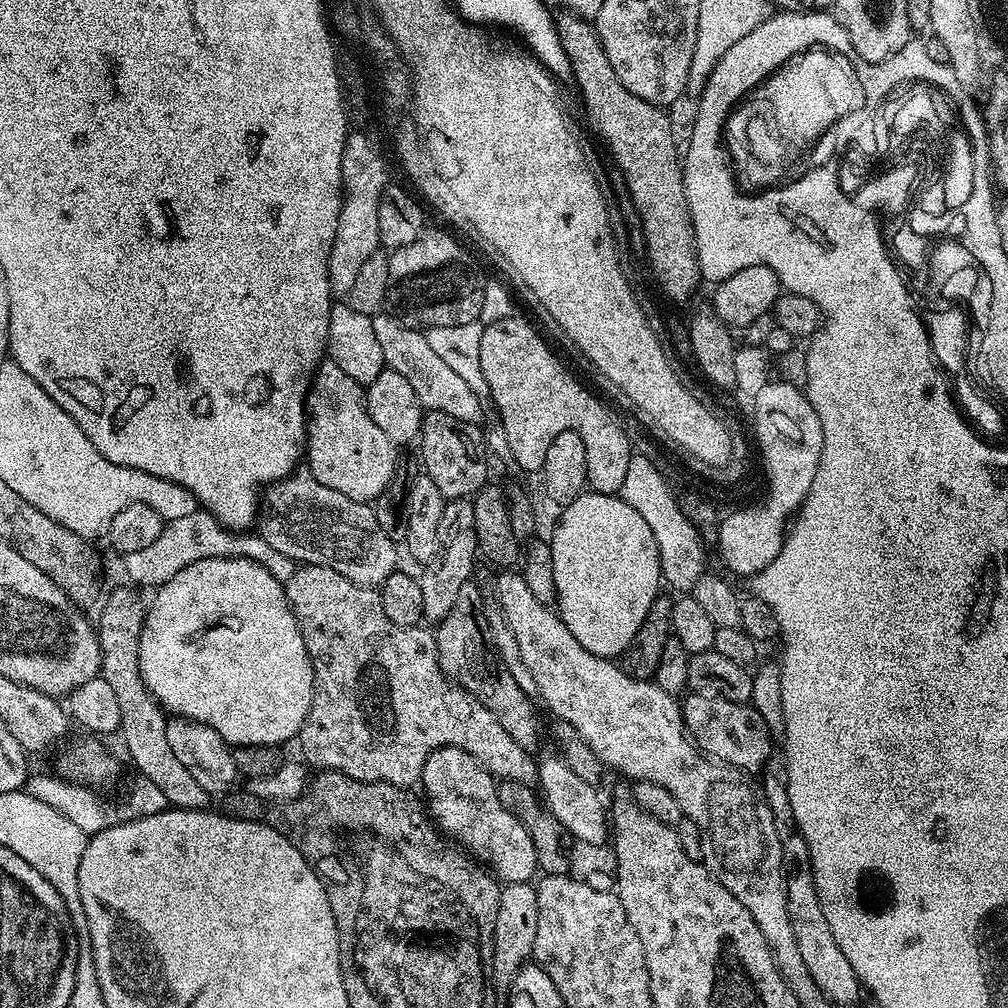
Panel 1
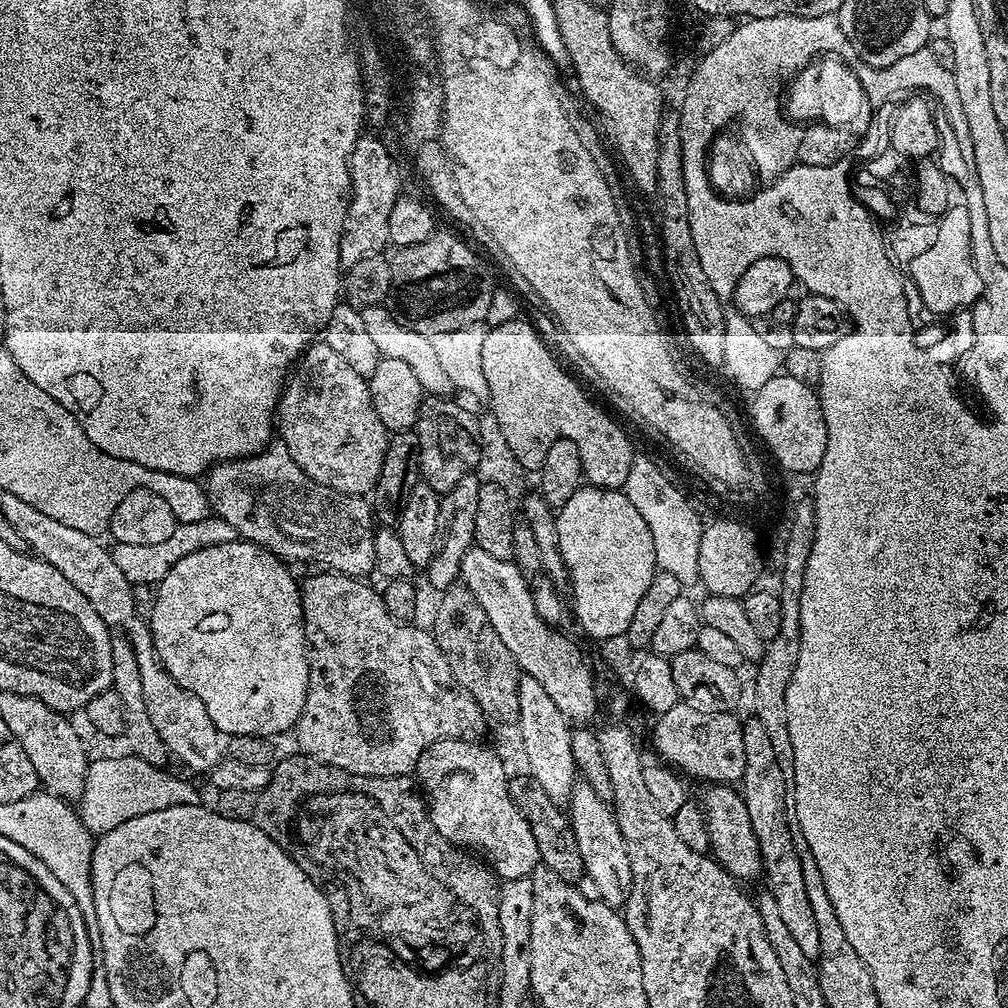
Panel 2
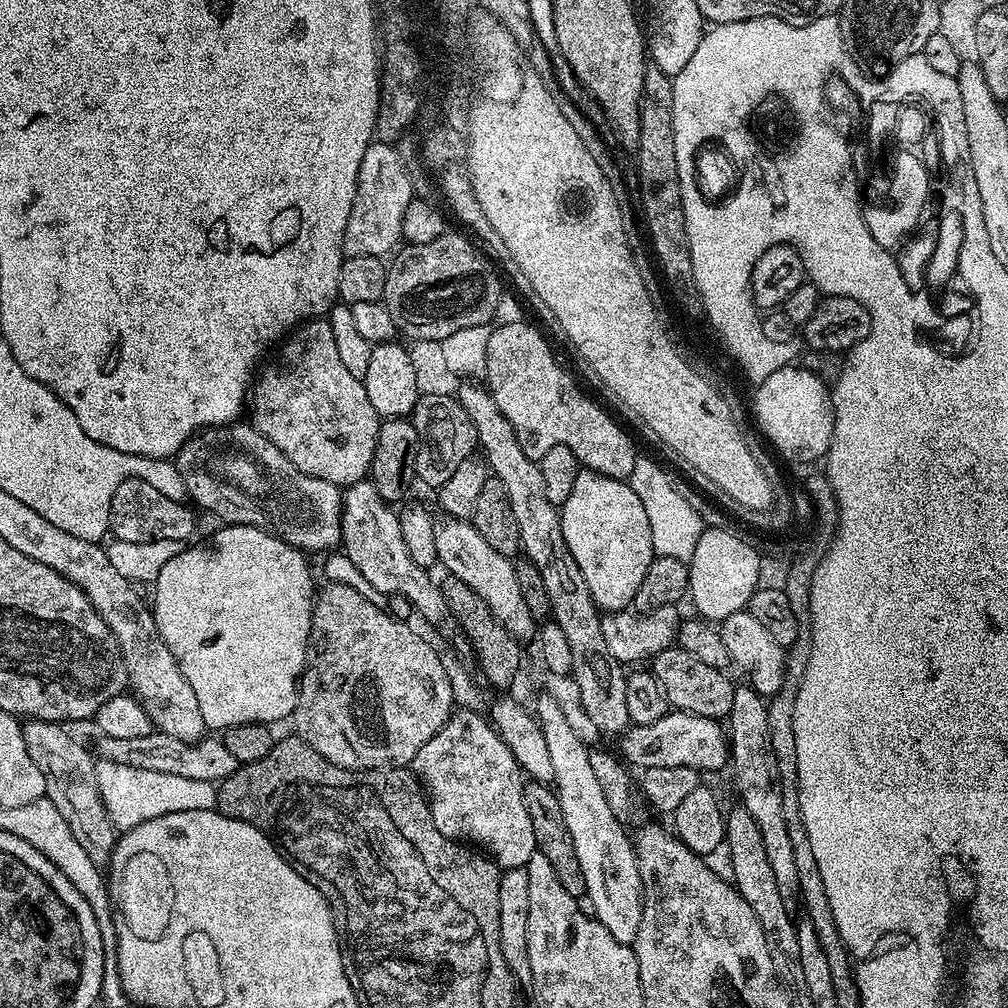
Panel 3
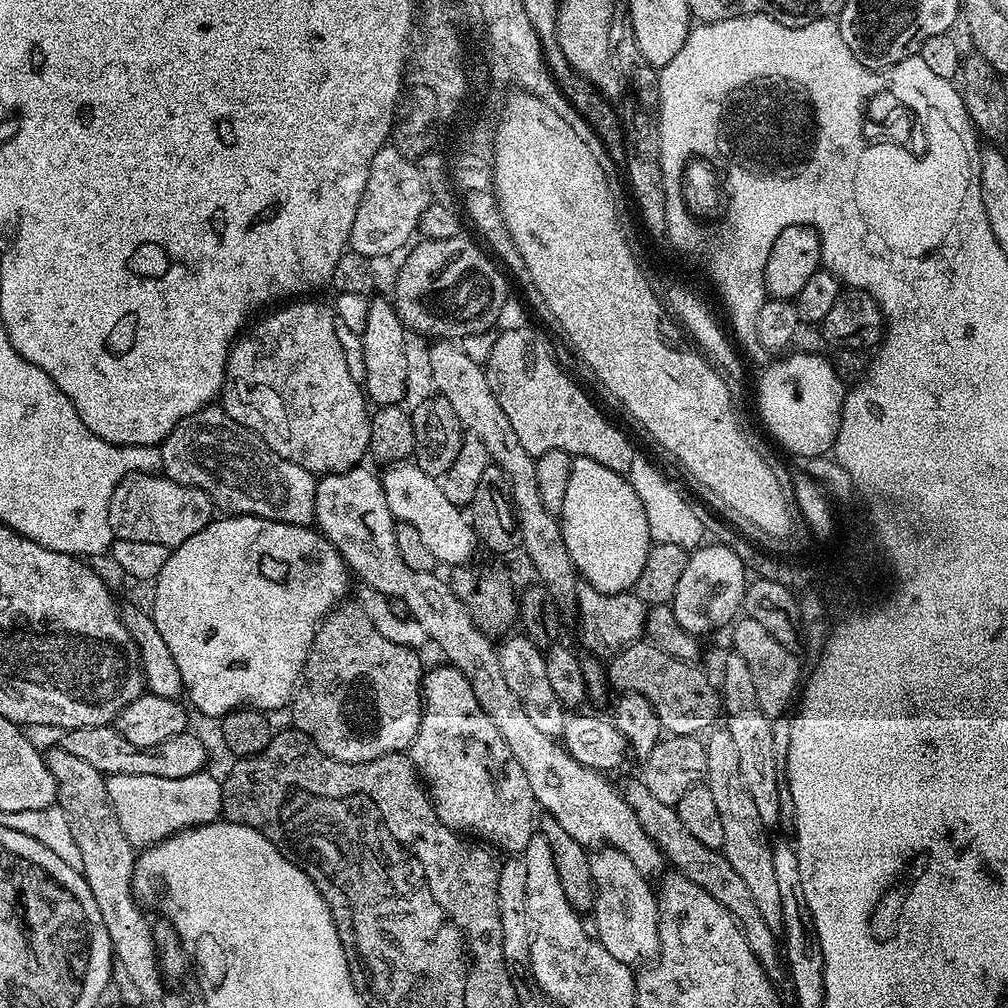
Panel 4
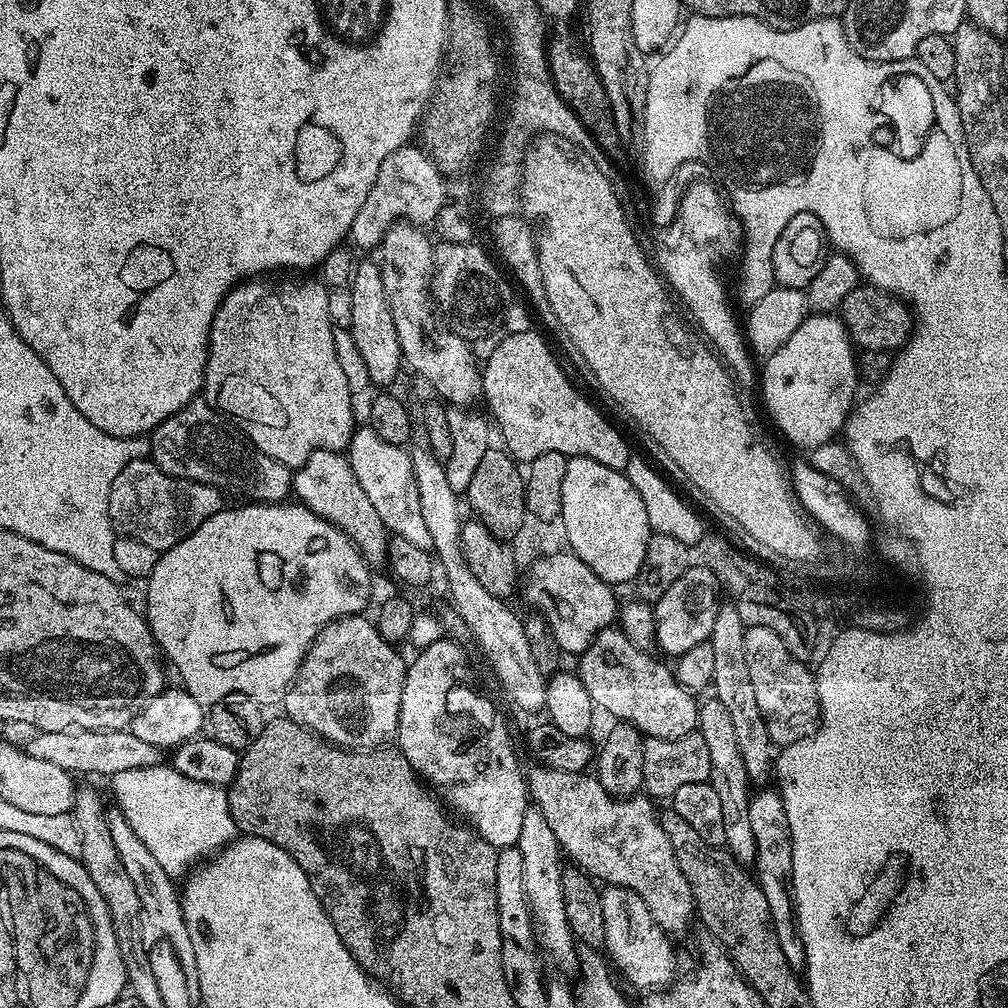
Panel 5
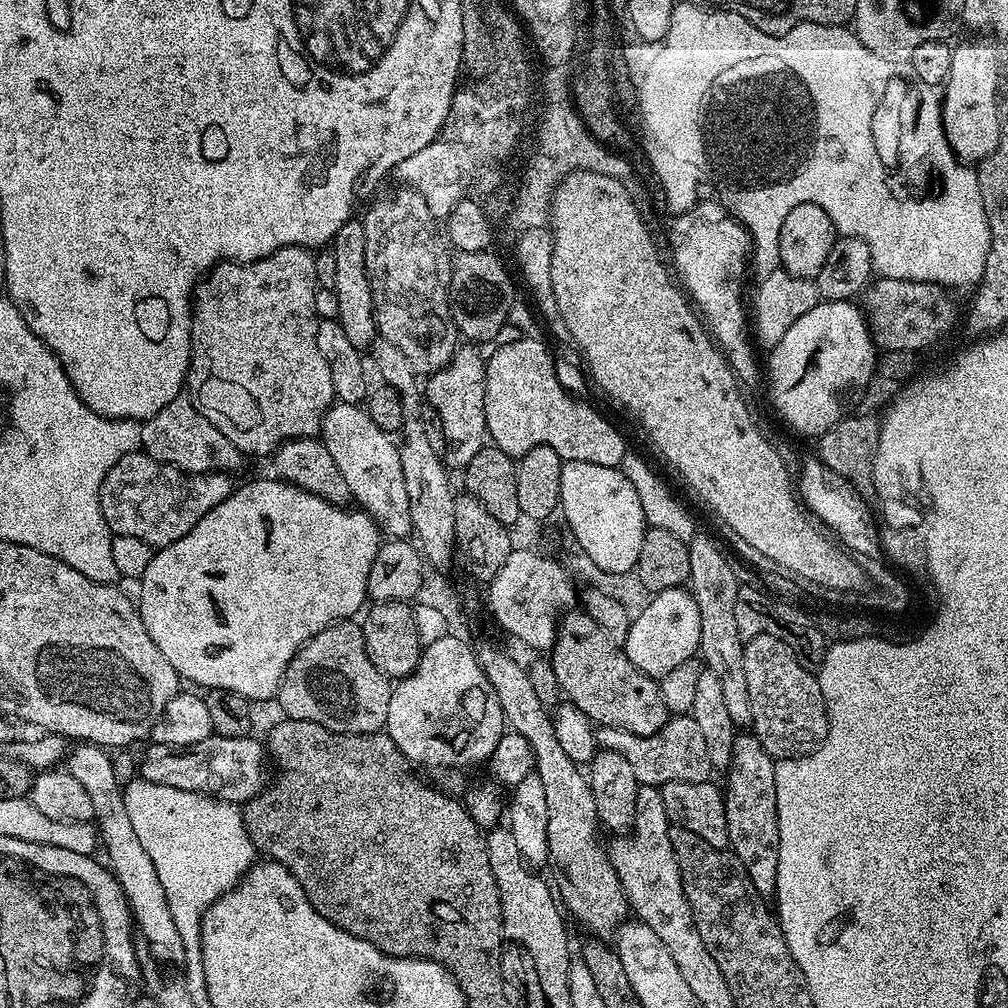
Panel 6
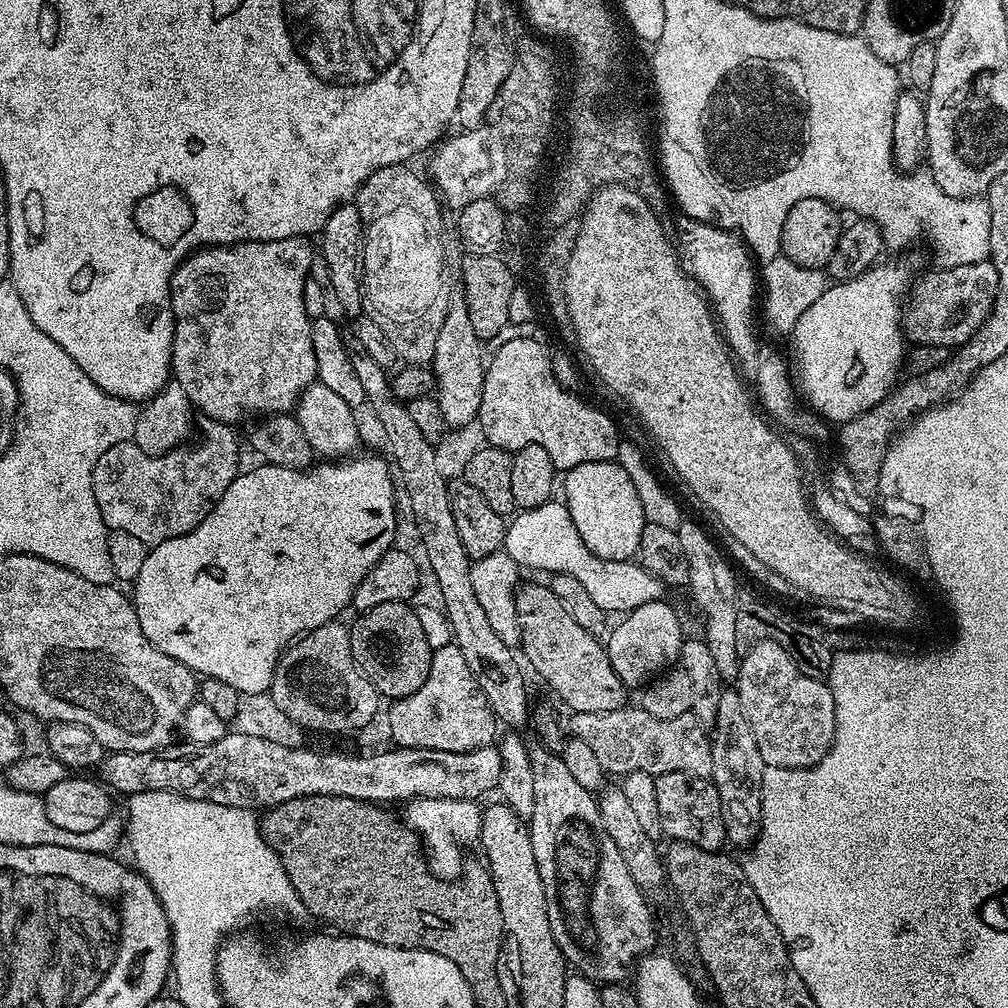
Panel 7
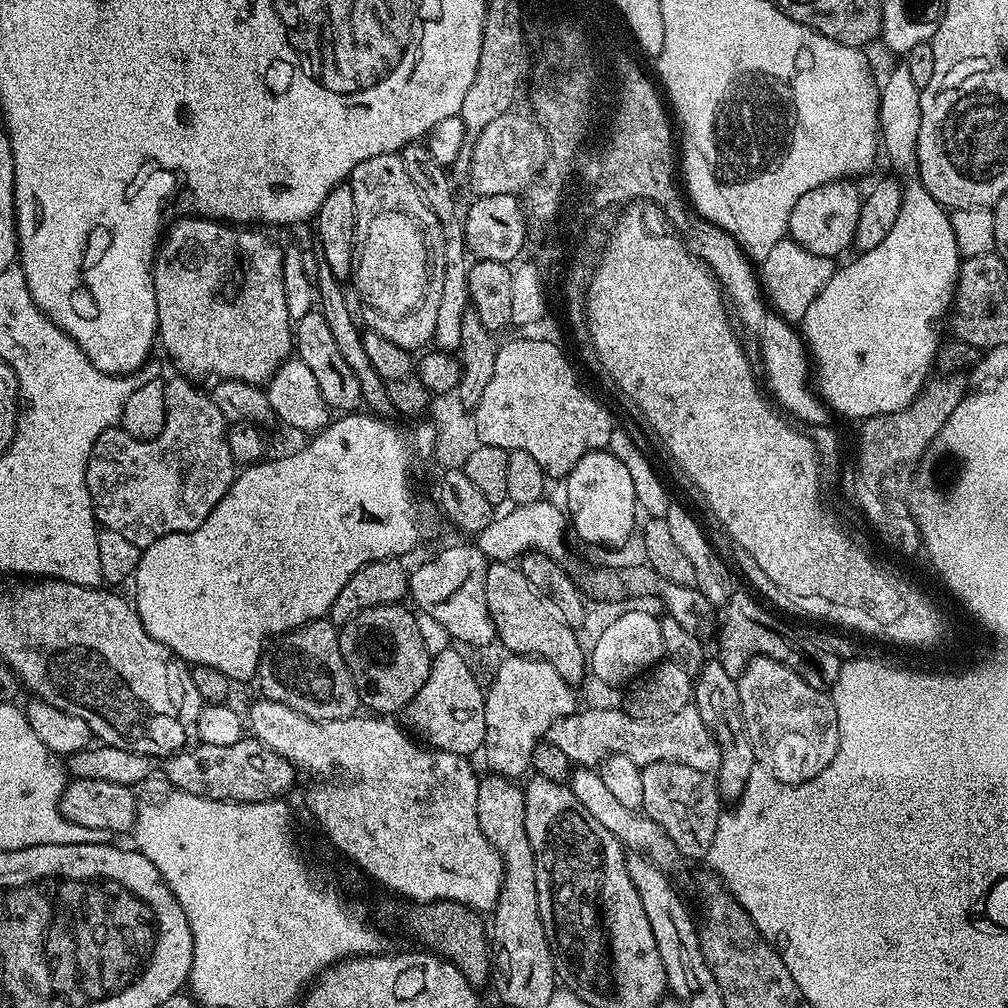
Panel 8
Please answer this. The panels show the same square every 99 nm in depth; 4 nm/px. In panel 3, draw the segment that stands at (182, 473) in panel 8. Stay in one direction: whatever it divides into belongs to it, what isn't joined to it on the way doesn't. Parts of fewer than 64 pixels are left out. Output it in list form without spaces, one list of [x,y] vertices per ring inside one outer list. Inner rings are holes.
[[[132,476],[122,482],[118,490],[114,490],[114,502],[110,506],[108,519],[111,535],[122,542],[191,541],[192,531],[196,528],[193,509],[187,503],[166,498],[163,487],[156,485],[155,488],[152,484],[155,483],[151,479]]]

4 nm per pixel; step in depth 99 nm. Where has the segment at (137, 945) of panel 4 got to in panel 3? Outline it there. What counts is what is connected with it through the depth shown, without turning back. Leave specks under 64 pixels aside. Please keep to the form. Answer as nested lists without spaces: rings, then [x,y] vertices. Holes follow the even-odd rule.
[[[29,719],[23,725],[24,741],[30,758],[34,758],[34,766],[42,770],[46,778],[45,797],[58,806],[58,814],[66,818],[66,826],[70,826],[74,838],[82,842],[82,850],[90,854],[96,865],[107,865],[108,859],[118,839],[118,830],[114,822],[110,822],[110,814],[106,814],[106,806],[102,802],[102,794],[98,790],[96,777],[96,760],[93,753],[79,748],[72,741],[63,723],[55,720]]]

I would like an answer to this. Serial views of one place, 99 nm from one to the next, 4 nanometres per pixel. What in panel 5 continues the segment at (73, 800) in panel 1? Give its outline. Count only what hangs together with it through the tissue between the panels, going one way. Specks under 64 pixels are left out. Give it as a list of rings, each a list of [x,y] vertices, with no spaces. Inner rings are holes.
[[[164,762],[150,768],[122,770],[122,774],[110,778],[110,784],[116,795],[115,805],[126,822],[130,822],[134,834],[146,842],[162,870],[174,878],[183,877],[193,866],[237,839],[238,829],[230,814],[228,794],[221,785],[194,782],[194,778],[178,774]]]

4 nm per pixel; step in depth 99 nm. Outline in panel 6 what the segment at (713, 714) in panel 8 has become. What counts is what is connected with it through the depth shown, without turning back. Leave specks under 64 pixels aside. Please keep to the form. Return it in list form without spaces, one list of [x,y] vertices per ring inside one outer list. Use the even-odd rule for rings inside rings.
[[[755,734],[737,735],[726,775],[728,781],[722,784],[724,805],[726,806],[726,826],[728,827],[728,843],[731,851],[742,862],[746,874],[750,874],[750,882],[754,882],[754,890],[765,898],[775,897],[776,879],[778,878],[778,822],[776,821],[776,795],[774,794],[774,770],[776,760],[758,742]]]

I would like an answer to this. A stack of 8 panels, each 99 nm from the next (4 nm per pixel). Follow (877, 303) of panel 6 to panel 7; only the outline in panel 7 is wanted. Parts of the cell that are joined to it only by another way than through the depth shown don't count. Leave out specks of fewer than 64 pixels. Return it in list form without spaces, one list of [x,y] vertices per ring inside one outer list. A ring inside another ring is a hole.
[[[991,260],[970,262],[966,266],[953,268],[937,267],[936,272],[928,272],[920,281],[911,285],[902,308],[902,327],[905,341],[913,345],[946,346],[950,350],[965,344],[975,332],[986,322],[990,310],[994,306],[994,294],[998,294],[998,272],[994,270]]]

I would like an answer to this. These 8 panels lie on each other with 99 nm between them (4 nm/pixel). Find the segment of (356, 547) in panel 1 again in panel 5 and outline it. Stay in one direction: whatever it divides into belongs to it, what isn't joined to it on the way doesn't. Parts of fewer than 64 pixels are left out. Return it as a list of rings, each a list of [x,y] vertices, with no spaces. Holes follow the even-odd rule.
[[[203,399],[192,400],[186,406],[182,406],[182,410],[170,414],[170,418],[166,418],[151,432],[150,439],[152,441],[150,458],[166,474],[178,476],[181,480],[193,480],[199,484],[214,486],[231,499],[233,496],[236,499],[233,501],[279,504],[287,501],[292,492],[293,469],[287,468],[282,462],[278,462],[252,447],[215,407],[209,406]]]

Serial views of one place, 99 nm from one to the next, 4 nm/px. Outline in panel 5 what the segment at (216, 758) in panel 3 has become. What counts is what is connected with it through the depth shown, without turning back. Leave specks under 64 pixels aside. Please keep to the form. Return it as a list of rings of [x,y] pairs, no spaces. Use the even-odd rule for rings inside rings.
[[[71,728],[70,730],[50,730],[49,732],[36,732],[33,740],[26,744],[27,752],[34,758],[43,758],[45,762],[51,762],[54,766],[62,766],[62,770],[79,774],[85,772],[88,776],[104,776],[111,778],[114,774],[122,774],[122,770],[134,770],[135,768],[150,768],[161,763],[161,749],[150,746],[150,742],[142,742],[142,738],[134,738],[130,730],[119,732],[118,730],[82,730]]]

